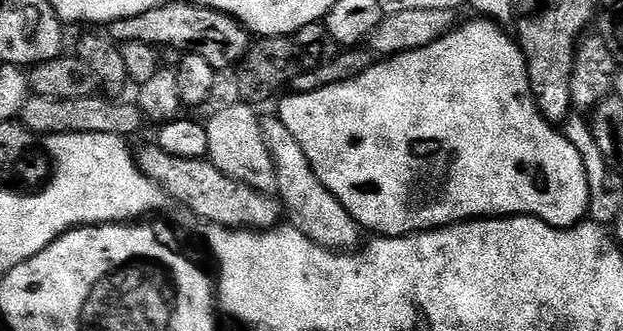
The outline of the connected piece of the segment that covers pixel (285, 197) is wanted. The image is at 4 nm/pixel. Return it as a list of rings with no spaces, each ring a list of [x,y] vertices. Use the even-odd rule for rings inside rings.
[[[265,116],[261,120],[262,135],[266,139],[266,147],[274,159],[276,168],[276,193],[286,210],[286,217],[290,220],[291,228],[296,229],[302,235],[309,237],[316,245],[321,245],[323,249],[333,251],[352,251],[361,244],[360,236],[362,230],[356,224],[356,220],[338,203],[330,191],[314,175],[314,167],[310,159],[306,159],[306,151],[298,147],[298,139],[286,131],[286,123],[282,123],[279,116]]]

